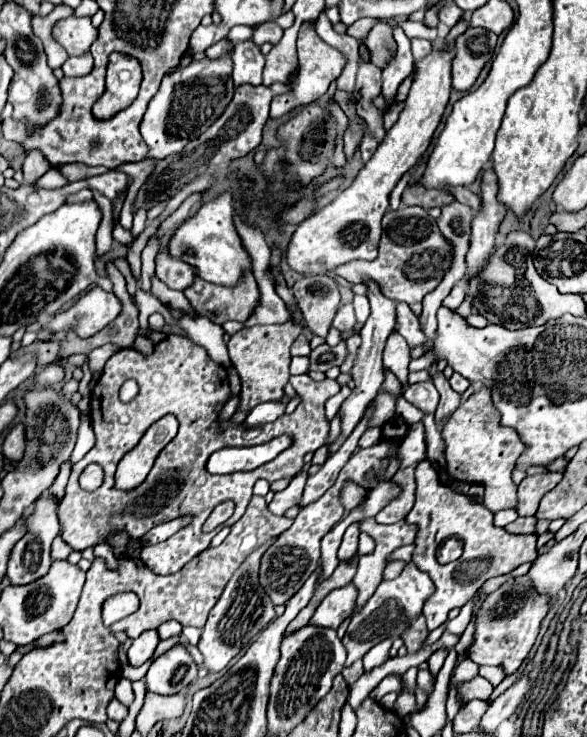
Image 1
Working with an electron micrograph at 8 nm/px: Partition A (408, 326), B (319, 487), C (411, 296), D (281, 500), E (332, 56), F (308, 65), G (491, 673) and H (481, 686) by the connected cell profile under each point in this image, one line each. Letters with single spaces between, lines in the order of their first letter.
A
B
C
D
E F
G
H

